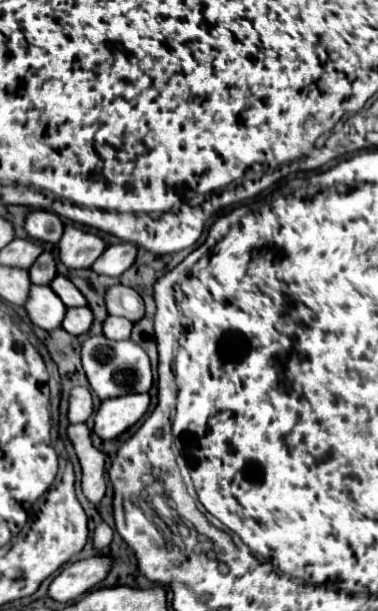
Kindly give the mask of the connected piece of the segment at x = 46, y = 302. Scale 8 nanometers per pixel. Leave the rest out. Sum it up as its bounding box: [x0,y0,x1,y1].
[25,285,67,331]

